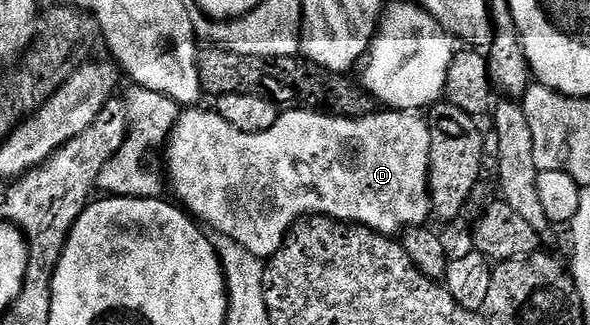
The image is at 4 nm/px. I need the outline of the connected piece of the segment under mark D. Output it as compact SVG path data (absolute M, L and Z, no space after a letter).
M185 108L181 110L177 115L177 122L174 123L173 130L169 133L169 140L163 147L166 174L164 177L167 179L168 189L169 186L173 189L174 196L172 195L172 197L198 223L206 222L214 230L214 235L230 238L235 244L247 248L247 252L255 252L255 256L259 256L262 260L272 258L285 242L286 234L298 222L310 216L332 218L334 222L365 226L369 230L374 230L376 234L386 236L396 235L410 226L424 226L430 221L429 156L431 154L431 136L428 135L426 119L416 113L389 110L381 112L385 114L369 114L366 118L352 118L352 116L336 118L327 112L286 109L284 112L278 113L275 124L271 128L258 134L248 134L231 128L231 124L227 124L227 120L223 120L223 116L219 116L212 109L201 109Z

